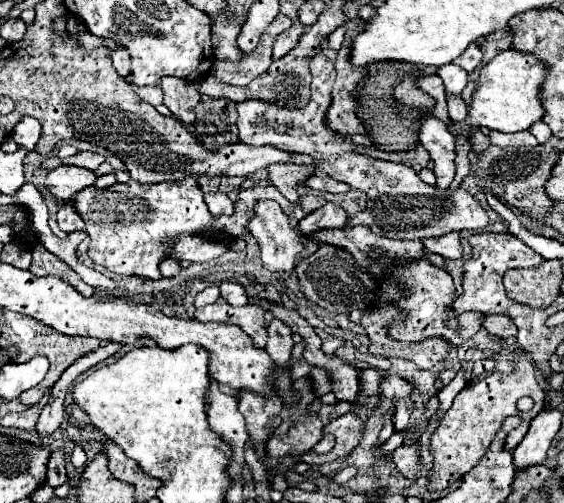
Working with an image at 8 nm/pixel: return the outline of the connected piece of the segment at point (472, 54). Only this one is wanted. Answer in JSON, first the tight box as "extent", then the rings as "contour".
{"extent":[453,42,483,74],"contour":[[[473,42],[473,44],[471,44],[459,58],[455,58],[453,64],[465,68],[467,74],[471,74],[471,72],[481,64],[481,60],[483,60],[483,52],[481,52],[481,48]]]}

